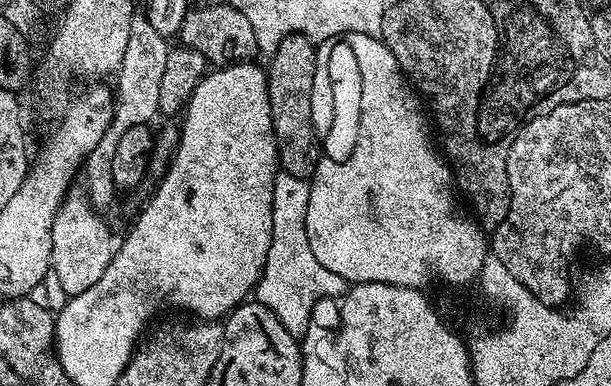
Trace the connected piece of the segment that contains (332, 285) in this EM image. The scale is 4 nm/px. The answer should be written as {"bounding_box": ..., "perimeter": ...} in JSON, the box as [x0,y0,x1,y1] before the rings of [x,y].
{"bounding_box":[257,172,349,340],"perimeter":[[[282,172],[276,174],[273,188],[273,236],[269,244],[270,260],[263,266],[257,294],[258,301],[274,310],[277,320],[285,324],[285,332],[289,332],[297,340],[306,334],[315,314],[315,305],[322,298],[335,300],[349,289],[349,283],[345,279],[337,276],[337,272],[329,272],[325,264],[317,261],[317,256],[313,256],[313,248],[309,248],[307,238],[295,238],[295,242],[289,242],[289,238],[293,240],[291,218],[305,218],[305,212],[309,212],[310,191],[311,183],[308,179]]]}

